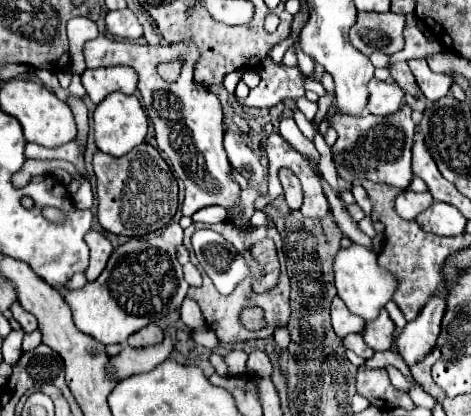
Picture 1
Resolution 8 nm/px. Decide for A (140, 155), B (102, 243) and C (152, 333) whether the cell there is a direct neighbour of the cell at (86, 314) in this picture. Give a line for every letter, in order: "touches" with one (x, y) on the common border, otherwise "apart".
A: touches (150, 232)
B: touches (103, 269)
C: touches (141, 328)

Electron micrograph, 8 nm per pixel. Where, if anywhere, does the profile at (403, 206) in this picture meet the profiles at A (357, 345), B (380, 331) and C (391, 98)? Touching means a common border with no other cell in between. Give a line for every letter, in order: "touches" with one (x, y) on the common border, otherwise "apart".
A: apart
B: apart
C: apart

